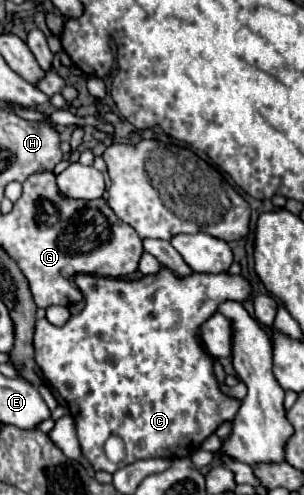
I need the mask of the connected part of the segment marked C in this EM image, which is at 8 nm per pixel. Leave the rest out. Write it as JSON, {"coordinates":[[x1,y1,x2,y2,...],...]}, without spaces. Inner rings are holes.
{"coordinates":[[160,268,154,276,142,276,138,280,78,274,74,282,86,300,84,310,64,326,54,326,46,318,40,318,36,322,34,348,36,364,70,406,82,454,94,470,114,474,140,458,174,460,192,456,222,422,234,420,242,402,220,390,214,376,214,358,202,344,200,326,218,312,218,304,226,300,246,302,252,296,252,286,246,278,228,272,192,272,180,278,168,268],[110,436,120,436,126,444,126,458,118,464,110,462,104,454,104,442]]}

